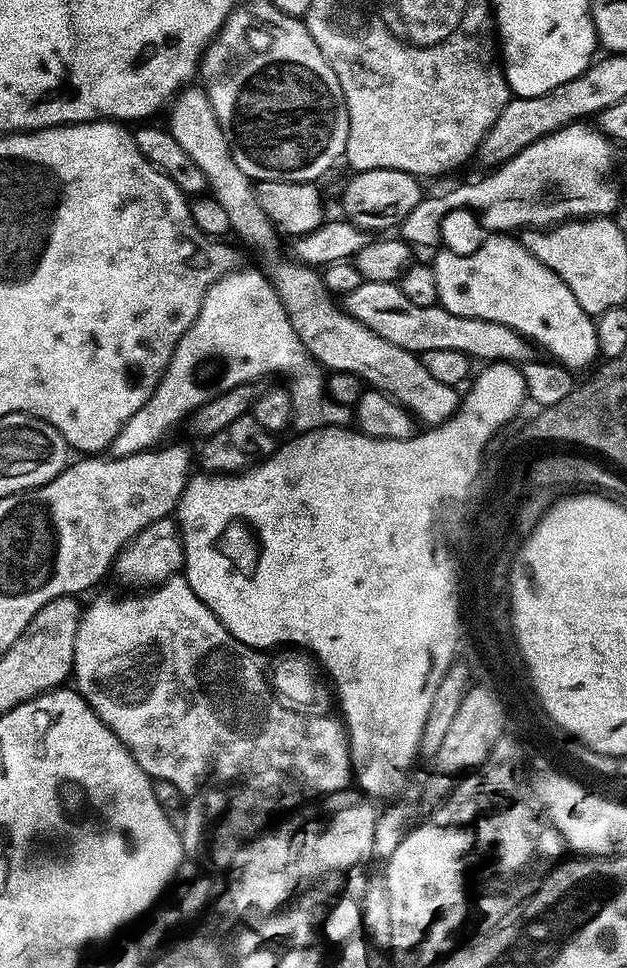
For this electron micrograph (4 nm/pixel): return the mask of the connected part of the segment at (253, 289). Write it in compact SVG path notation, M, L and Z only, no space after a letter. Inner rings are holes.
M233 270L226 273L221 280L214 282L210 286L210 290L206 294L206 298L202 302L202 306L198 310L199 324L202 324L202 332L198 336L196 327L190 326L190 330L186 330L186 334L182 334L182 338L178 342L178 346L174 350L174 354L170 358L170 362L166 366L166 370L161 374L160 381L156 384L156 389L152 392L152 397L142 406L142 410L138 410L130 419L122 426L122 430L116 436L114 441L117 449L128 450L134 452L143 452L151 449L157 443L156 432L160 432L160 420L164 420L164 424L172 421L172 416L179 416L182 421L184 418L180 412L184 412L184 408L189 408L194 412L191 405L196 402L203 402L205 393L200 392L199 388L192 386L192 372L198 360L203 359L206 354L212 352L224 352L220 350L220 344L216 348L214 342L214 350L208 350L208 346L212 346L210 342L216 338L236 338L236 352L242 350L240 354L230 354L232 358L232 366L236 364L236 356L242 356L242 374L246 376L246 384L259 381L259 376L268 376L271 372L285 372L286 375L292 376L292 384L290 383L290 391L292 393L292 411L294 413L294 424L297 429L311 430L313 428L331 428L333 426L344 426L349 423L350 412L345 405L336 403L326 391L326 376L319 364L308 355L308 352L302 346L302 342L298 338L298 334L294 330L294 326L288 321L286 310L282 306L282 302L278 298L278 294L272 288L272 281L267 275L264 276L260 272L240 272L241 270ZM206 328L218 328L218 332L210 332Z

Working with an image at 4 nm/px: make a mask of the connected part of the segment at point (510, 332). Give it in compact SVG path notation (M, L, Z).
M365 280L354 290L343 293L342 308L355 320L362 322L362 326L374 330L378 338L386 338L386 342L394 342L394 346L402 346L402 350L410 350L417 354L426 350L458 350L476 362L484 360L480 362L513 365L517 362L527 362L534 356L534 348L530 341L510 326L502 326L480 318L459 316L436 304L414 306L414 302L410 302L410 298L402 294L399 283L396 282Z

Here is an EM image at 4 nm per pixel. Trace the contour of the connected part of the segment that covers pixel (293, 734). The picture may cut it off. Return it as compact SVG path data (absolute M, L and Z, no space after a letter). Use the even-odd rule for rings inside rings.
M183 574L172 576L165 584L143 594L128 594L125 600L104 596L101 600L94 601L89 608L87 605L80 617L78 634L74 642L72 671L74 681L76 680L75 691L83 696L84 701L98 714L98 718L102 718L106 727L128 747L128 753L136 759L138 766L142 766L145 774L152 777L153 781L165 780L174 782L174 786L178 786L178 790L184 796L182 829L184 851L192 858L205 856L216 868L227 869L235 860L236 851L269 827L268 819L271 816L279 817L281 814L291 813L299 804L304 804L307 800L315 801L317 798L329 796L332 792L343 792L353 783L348 733L344 728L333 720L316 720L294 714L291 706L285 706L279 699L276 701L272 697L271 690L268 689L270 680L266 675L265 665L260 662L256 652L242 646L238 638L231 636L226 626L222 626L219 618L200 601L198 594L194 594L194 590Z

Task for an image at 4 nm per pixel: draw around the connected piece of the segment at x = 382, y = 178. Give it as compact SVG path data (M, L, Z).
M366 170L349 175L348 185L344 188L344 197L340 204L344 207L343 219L358 226L369 234L388 234L391 228L399 229L405 223L404 219L415 213L420 205L422 191L421 181L409 172L402 170Z

